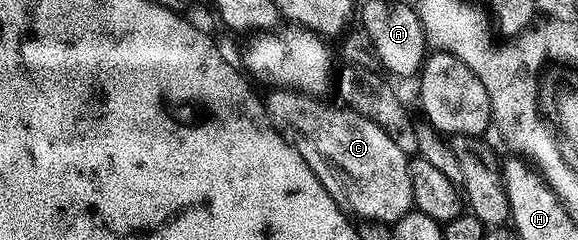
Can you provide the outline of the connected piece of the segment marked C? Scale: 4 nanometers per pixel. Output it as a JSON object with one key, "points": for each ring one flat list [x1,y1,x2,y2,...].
{"points":[[275,87,270,90,271,94,266,94,265,104,267,107,266,117,271,121,271,126,278,133,290,141,293,148,303,156,308,169,312,169,319,176,319,182,329,191,329,195,333,195,333,199,341,206,348,214,354,215,356,218,362,219,367,223,394,223,399,221,406,213,412,212,413,209,413,187,409,187,409,167,407,166,409,157,401,151,401,147,397,147,397,143,393,143,393,139,389,139,389,135,385,135,385,131,381,131,381,127,377,127,377,123,373,123,369,119,365,119,360,113,355,113,352,109,344,107,342,104,334,103,335,105,326,105,323,101,318,101,318,96,312,95,307,91,291,89,288,87]]}

